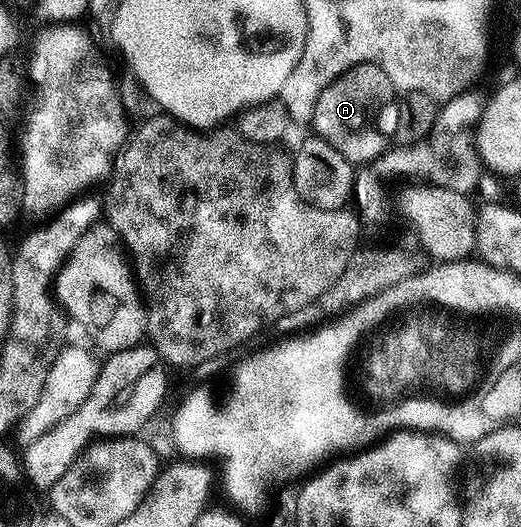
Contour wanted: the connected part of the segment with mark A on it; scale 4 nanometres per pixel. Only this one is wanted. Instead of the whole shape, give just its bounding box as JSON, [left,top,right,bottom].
[310,64,393,165]

